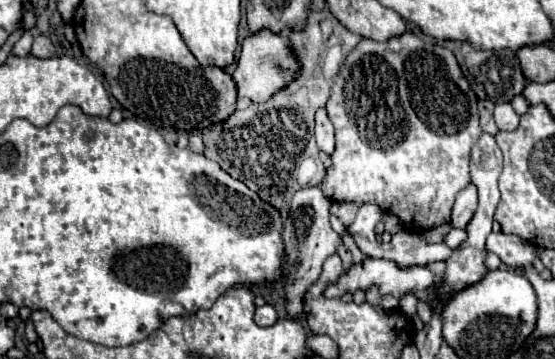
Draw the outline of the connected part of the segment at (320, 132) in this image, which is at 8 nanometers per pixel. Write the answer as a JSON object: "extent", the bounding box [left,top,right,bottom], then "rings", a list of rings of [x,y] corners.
{"extent":[316,109,334,155],"rings":[[[326,109],[316,111],[316,143],[318,149],[326,151],[328,155],[334,151],[334,127],[328,119]]]}

